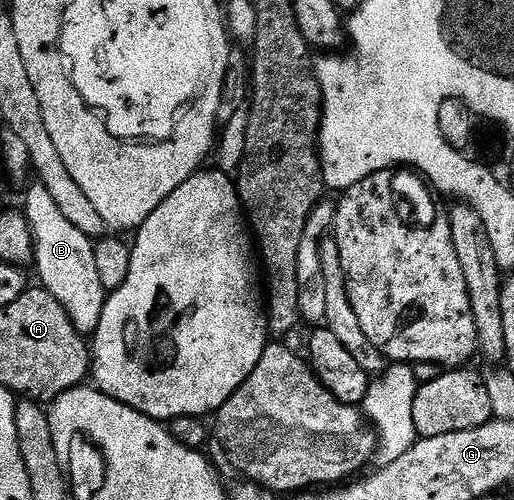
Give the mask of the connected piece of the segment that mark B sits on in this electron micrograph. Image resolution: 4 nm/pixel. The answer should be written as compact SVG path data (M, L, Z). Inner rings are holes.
M35 183L28 191L25 216L33 240L33 263L39 267L42 288L53 295L61 307L65 307L69 319L80 333L94 334L102 321L103 308L109 296L109 290L101 283L101 275L97 271L95 241L87 237L85 231L77 231L77 227L65 219L61 207L57 207L53 195L42 183Z

